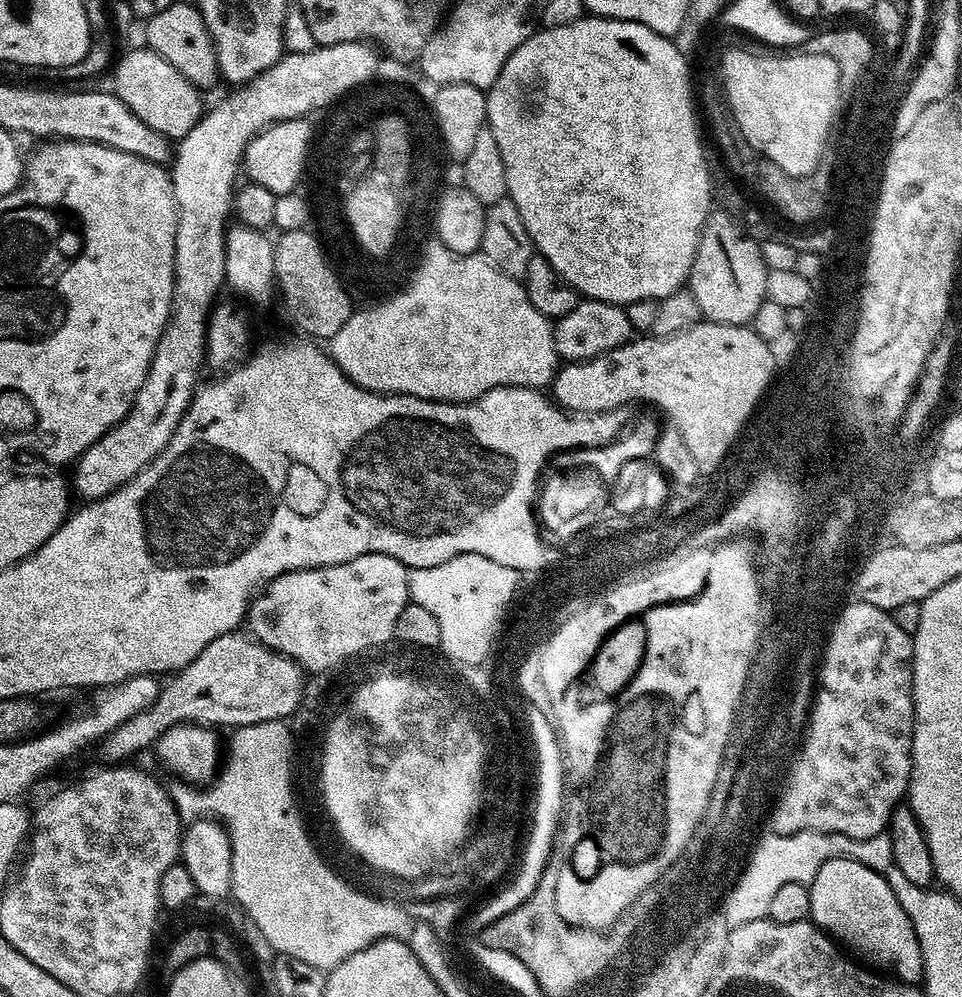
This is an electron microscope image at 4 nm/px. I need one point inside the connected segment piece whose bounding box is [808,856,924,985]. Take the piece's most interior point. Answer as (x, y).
(853, 904)

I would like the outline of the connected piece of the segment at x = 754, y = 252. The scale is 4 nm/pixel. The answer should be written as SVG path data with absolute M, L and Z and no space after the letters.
M713 211L700 232L690 277L690 291L698 298L701 317L714 324L747 325L766 298L767 277L759 243L748 237L733 217Z

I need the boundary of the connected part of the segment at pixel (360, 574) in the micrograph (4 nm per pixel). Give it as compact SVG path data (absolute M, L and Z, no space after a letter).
M373 552L334 566L287 572L263 585L262 591L248 605L247 631L268 648L295 660L309 673L315 674L343 665L352 655L365 651L367 647L388 644L386 638L390 634L394 635L398 614L402 614L402 610L410 603L408 573L409 569L394 557Z

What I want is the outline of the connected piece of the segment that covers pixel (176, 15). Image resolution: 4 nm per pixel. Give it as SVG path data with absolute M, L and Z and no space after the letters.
M173 2L170 6L166 6L166 10L162 10L162 14L151 16L143 27L143 43L162 58L166 58L166 62L170 62L170 66L174 66L174 70L178 70L178 74L186 78L186 82L201 90L207 90L216 83L221 83L216 47L204 16L195 3Z

